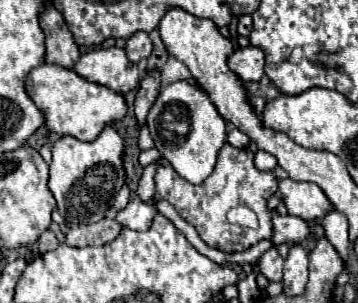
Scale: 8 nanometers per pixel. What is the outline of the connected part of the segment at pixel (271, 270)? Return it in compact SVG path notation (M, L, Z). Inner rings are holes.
M269 249L267 253L263 253L261 261L259 261L259 271L269 279L269 281L281 281L283 275L283 259L277 253L277 249Z

